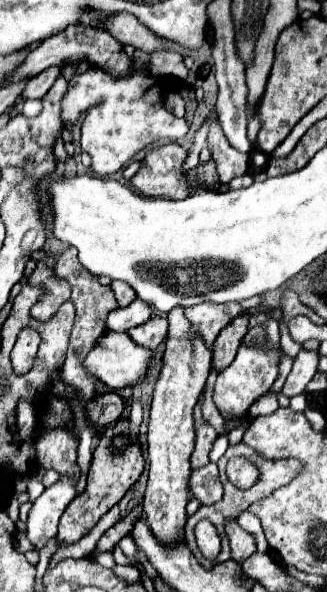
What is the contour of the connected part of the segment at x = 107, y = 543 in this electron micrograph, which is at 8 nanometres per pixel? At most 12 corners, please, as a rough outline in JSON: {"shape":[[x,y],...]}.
{"shape":[[142,504],[104,533],[92,555],[113,551],[142,518]]}

